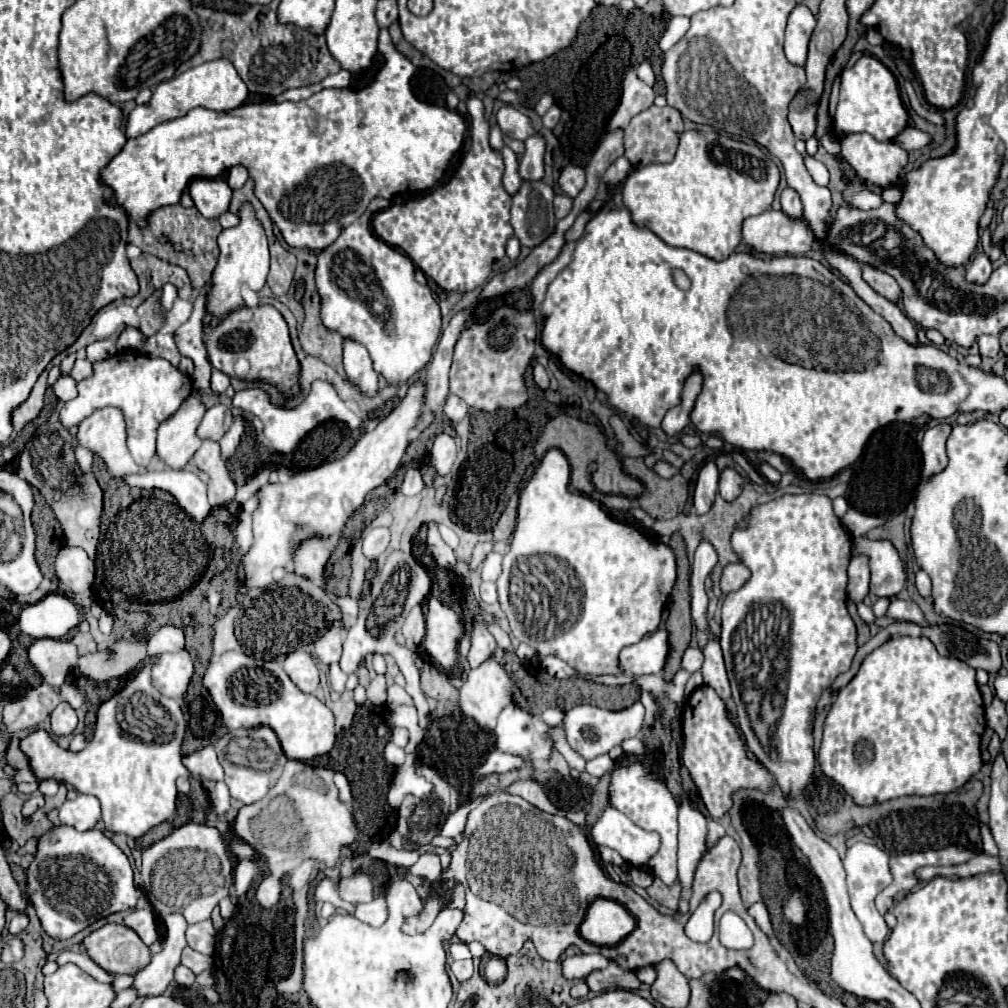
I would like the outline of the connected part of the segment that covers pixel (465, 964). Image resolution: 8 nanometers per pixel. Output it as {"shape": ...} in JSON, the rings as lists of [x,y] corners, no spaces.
{"shape":[[[461,960],[461,962],[453,962],[451,966],[451,972],[455,974],[455,978],[459,982],[465,982],[473,976],[473,962],[471,960]]]}

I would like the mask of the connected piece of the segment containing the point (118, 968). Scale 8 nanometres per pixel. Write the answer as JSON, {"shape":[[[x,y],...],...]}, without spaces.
{"shape":[[[123,924],[101,926],[85,938],[83,946],[87,948],[91,960],[111,974],[135,976],[151,960],[149,948]]]}

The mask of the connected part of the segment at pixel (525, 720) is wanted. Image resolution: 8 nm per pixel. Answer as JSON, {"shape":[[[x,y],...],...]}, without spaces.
{"shape":[[[509,704],[497,720],[495,750],[521,756],[529,764],[549,760],[553,752],[551,726],[541,716],[523,712],[519,706]]]}

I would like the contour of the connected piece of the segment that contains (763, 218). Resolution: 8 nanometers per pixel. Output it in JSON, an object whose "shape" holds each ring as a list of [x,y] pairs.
{"shape":[[[767,210],[743,222],[743,242],[763,254],[807,254],[819,240],[811,234],[805,218],[789,218],[785,212]]]}

